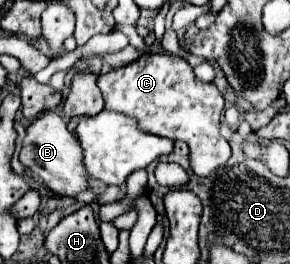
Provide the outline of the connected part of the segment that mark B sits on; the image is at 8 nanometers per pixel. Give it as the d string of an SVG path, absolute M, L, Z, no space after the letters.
M46 111L40 117L36 117L26 127L26 137L22 143L20 163L24 169L28 169L32 175L38 175L48 189L52 189L58 197L74 197L76 193L88 189L88 177L84 173L82 165L82 147L74 133L68 131L64 117L60 117L56 111Z

